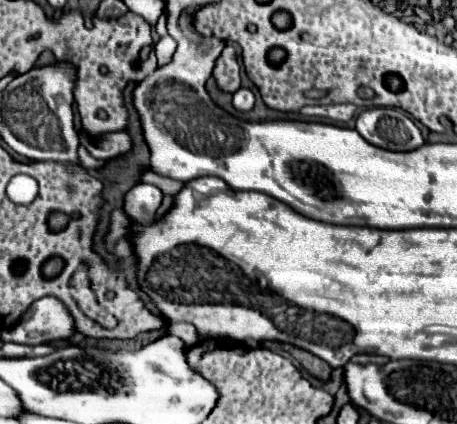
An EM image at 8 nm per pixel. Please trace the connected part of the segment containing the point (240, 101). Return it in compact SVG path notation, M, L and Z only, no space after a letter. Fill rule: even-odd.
M238 89L236 93L234 93L234 97L232 97L232 105L234 105L234 109L238 109L238 111L250 111L252 107L254 107L254 95L252 95L252 91L250 89Z

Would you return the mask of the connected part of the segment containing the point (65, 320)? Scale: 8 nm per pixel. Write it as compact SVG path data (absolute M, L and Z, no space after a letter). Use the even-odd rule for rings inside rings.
M42 297L22 319L8 331L2 331L2 341L40 345L46 341L60 341L74 335L74 321L56 297Z

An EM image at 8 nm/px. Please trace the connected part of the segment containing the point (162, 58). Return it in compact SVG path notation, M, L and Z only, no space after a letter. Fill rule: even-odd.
M166 35L162 37L154 47L158 66L163 66L169 63L174 54L173 52L176 50L176 42L173 39L169 39L169 36L170 35Z

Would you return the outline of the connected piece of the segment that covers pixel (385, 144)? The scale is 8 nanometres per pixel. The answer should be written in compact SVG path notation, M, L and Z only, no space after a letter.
M392 107L366 109L356 119L356 131L388 151L414 151L426 143L416 123L402 109Z

